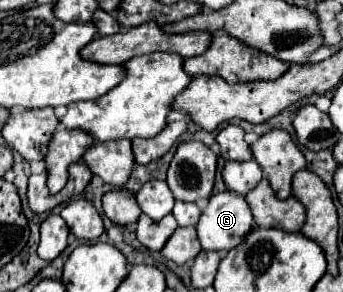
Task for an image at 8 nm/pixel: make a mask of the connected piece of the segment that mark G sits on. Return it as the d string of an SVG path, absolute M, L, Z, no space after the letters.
M222 191L208 199L208 207L196 229L204 249L226 253L236 247L254 225L254 217L244 197L232 191Z

